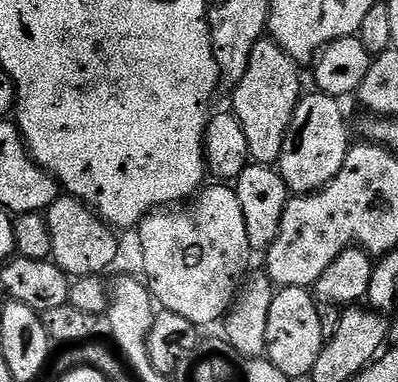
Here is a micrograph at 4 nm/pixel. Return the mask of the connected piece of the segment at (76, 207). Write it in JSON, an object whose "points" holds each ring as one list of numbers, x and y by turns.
{"points":[[68,194,58,196,47,209,47,219,51,230,51,259,69,277,101,276,116,262,118,233,77,197]]}

